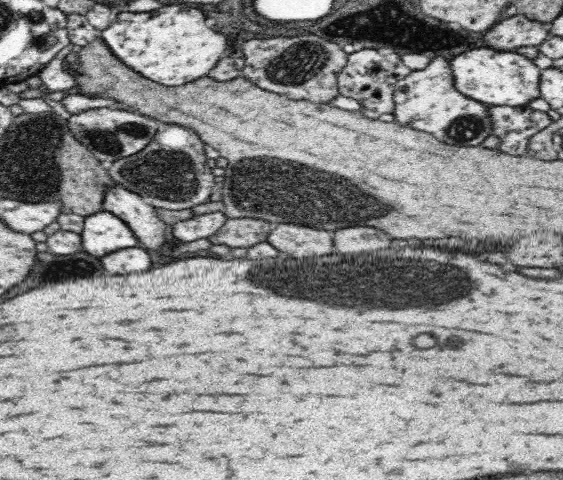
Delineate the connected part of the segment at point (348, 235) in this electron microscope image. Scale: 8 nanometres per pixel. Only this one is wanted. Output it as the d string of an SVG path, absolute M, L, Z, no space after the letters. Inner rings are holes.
M352 226L334 232L334 246L340 254L358 254L358 252L374 252L390 246L390 236L378 228L368 226Z

